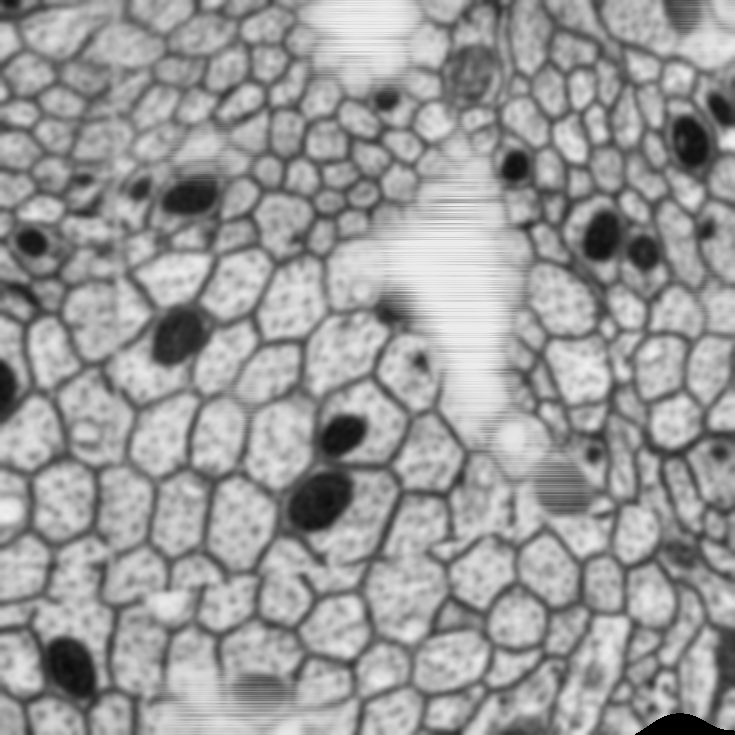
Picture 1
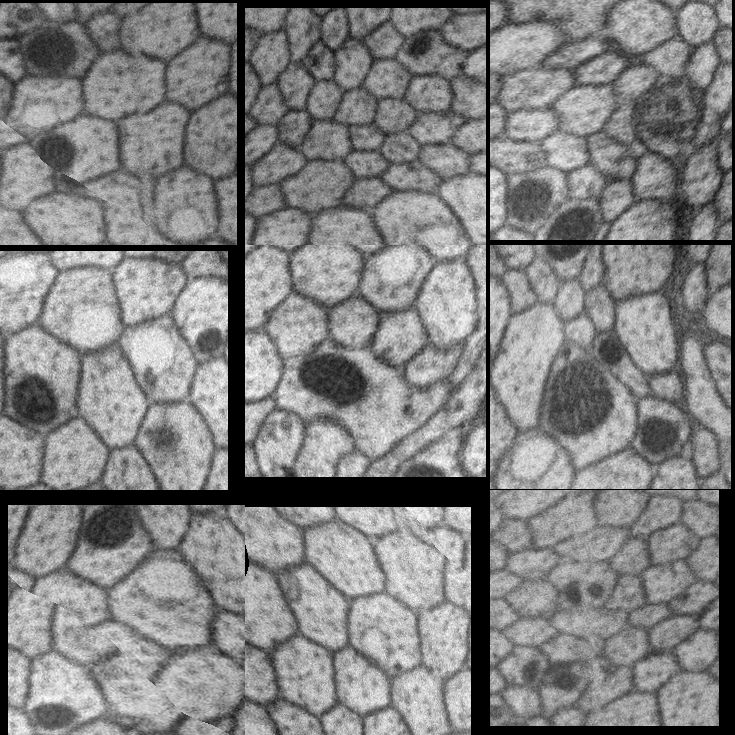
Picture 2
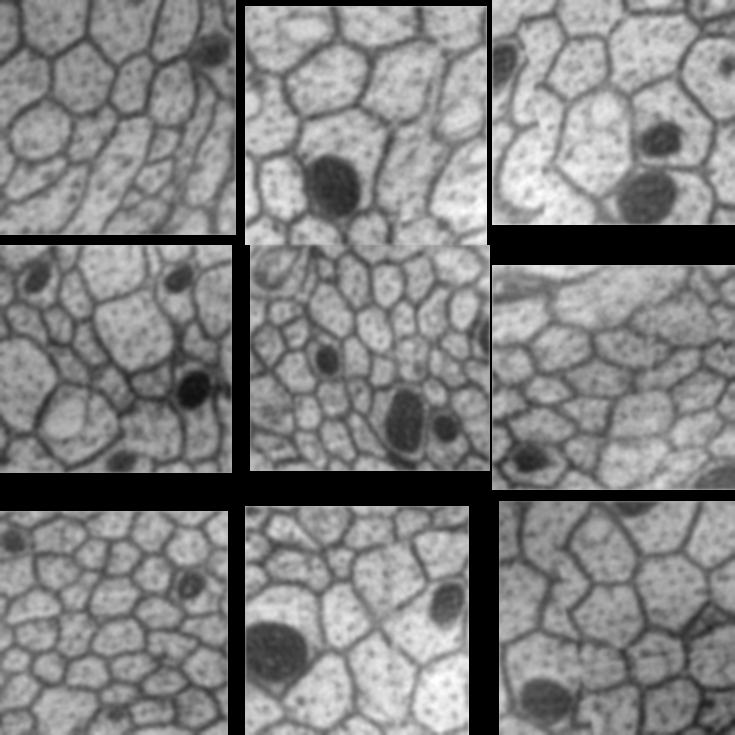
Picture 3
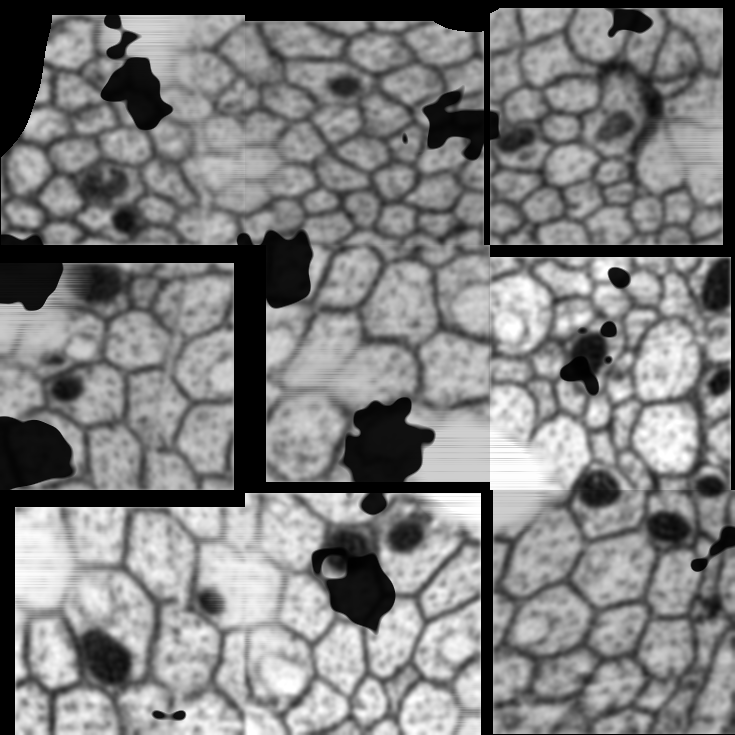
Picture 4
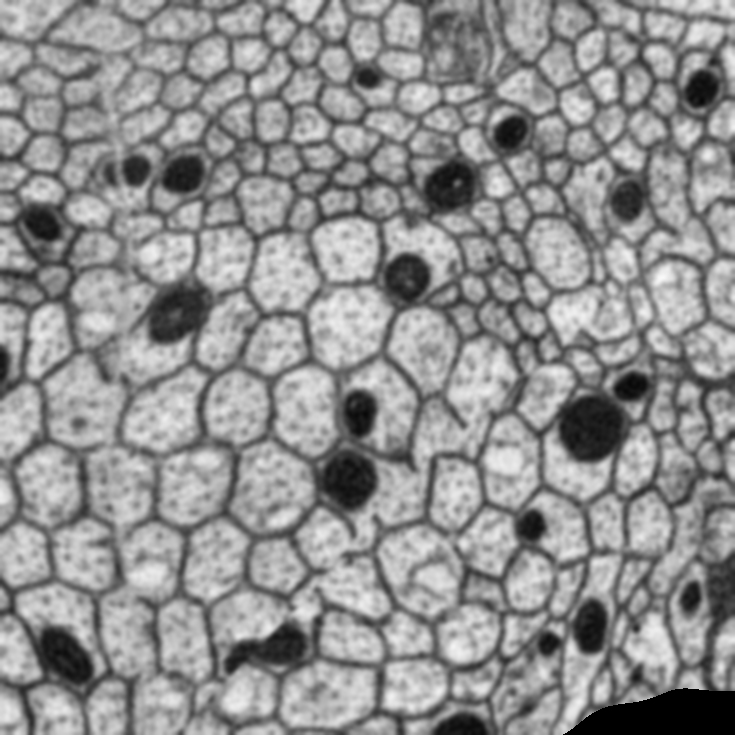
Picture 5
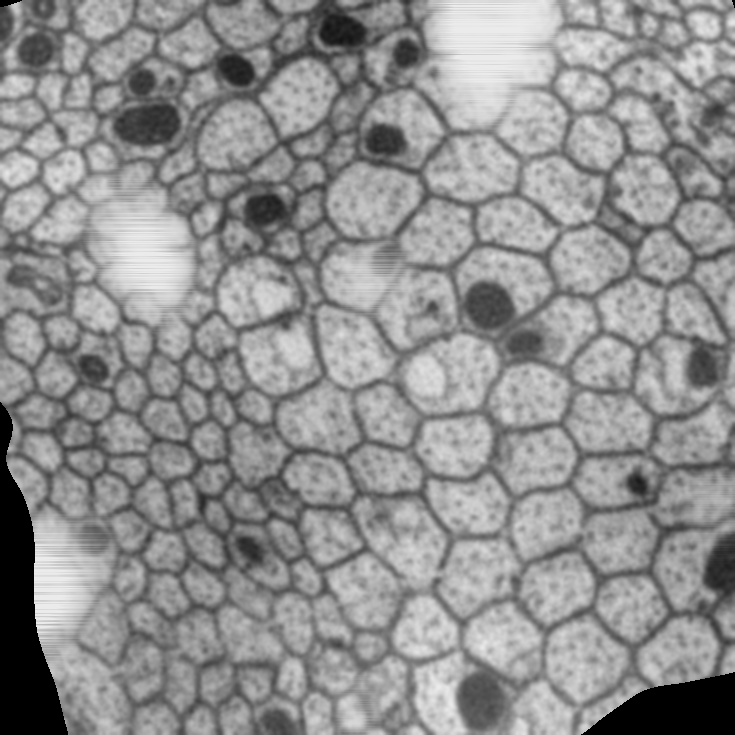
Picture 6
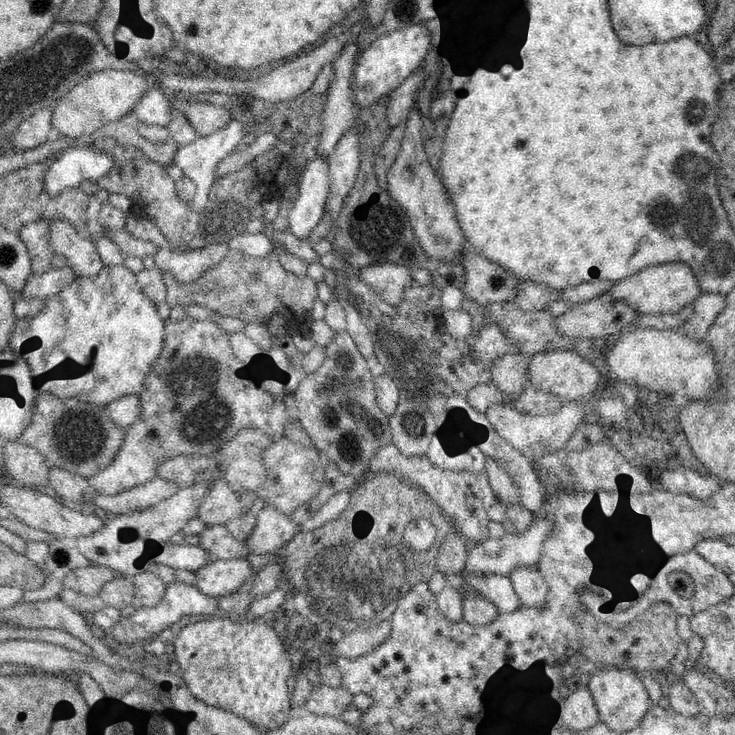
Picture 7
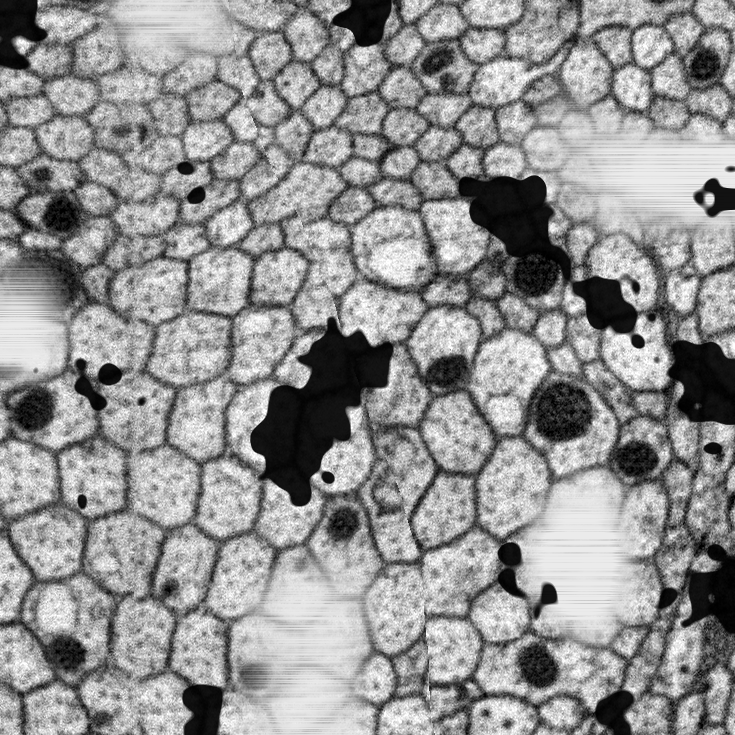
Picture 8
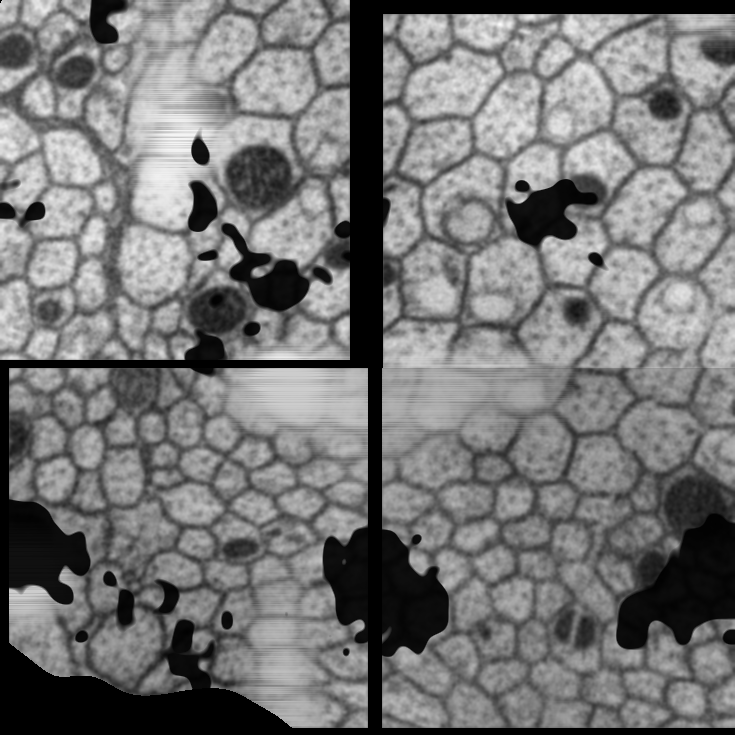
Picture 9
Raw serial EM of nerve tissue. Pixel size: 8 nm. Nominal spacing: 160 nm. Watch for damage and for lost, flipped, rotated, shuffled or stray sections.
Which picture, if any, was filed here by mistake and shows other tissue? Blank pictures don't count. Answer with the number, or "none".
7

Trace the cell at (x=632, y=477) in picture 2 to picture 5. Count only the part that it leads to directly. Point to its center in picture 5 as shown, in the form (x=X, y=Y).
(x=580, y=449)

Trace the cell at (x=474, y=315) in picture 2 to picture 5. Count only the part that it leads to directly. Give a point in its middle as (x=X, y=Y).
(x=650, y=526)

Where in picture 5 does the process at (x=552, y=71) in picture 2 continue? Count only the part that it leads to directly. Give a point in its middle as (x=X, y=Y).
(x=449, y=119)

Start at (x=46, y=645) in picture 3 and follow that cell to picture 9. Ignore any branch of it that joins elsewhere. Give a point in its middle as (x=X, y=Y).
(x=451, y=568)

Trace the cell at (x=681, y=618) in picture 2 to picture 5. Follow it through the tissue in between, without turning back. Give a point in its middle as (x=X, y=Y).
(x=187, y=172)

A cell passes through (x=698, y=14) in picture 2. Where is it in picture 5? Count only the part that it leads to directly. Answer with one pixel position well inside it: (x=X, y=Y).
(x=577, y=104)

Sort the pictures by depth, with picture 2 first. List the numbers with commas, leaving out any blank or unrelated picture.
2, 9, 8, 4, 6, 3, 1, 5

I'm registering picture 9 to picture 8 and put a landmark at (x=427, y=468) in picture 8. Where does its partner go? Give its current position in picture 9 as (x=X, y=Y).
(x=439, y=192)

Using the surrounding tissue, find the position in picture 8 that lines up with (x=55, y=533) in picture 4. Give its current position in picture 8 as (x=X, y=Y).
(x=5, y=566)

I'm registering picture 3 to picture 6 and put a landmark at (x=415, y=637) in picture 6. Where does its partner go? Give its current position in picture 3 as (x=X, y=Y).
(x=346, y=602)

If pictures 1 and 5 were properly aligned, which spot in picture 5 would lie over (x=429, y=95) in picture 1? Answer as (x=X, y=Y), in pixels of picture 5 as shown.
(x=421, y=71)

